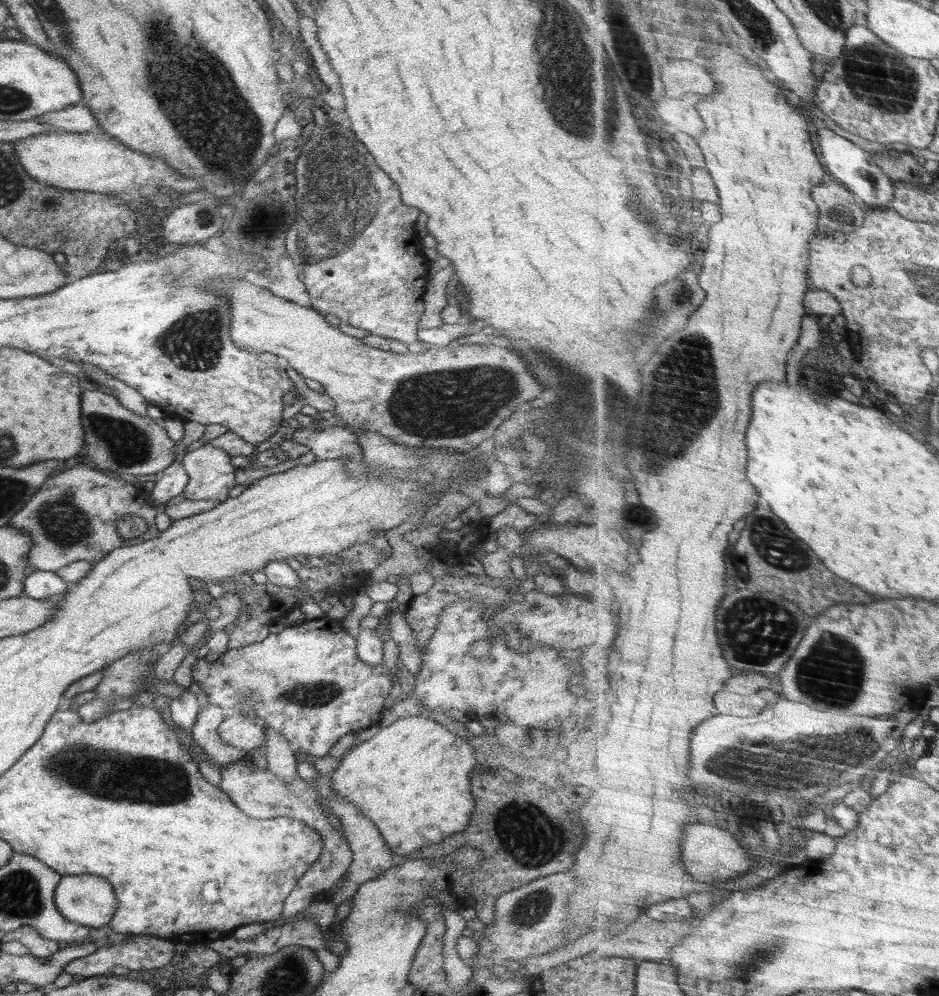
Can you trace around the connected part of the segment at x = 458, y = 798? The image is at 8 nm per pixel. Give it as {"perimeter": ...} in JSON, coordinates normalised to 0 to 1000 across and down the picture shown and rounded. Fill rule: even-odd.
{"perimeter":[[[443,718],[425,721],[405,731],[396,741],[381,744],[364,760],[358,774],[353,776],[354,792],[360,800],[377,806],[403,829],[420,858],[433,859],[457,847],[470,845],[480,837],[497,833],[506,810],[502,779],[507,767],[506,754],[497,743],[472,731],[461,720]],[[475,751],[481,751],[486,757],[481,757],[481,761],[473,761]]]}

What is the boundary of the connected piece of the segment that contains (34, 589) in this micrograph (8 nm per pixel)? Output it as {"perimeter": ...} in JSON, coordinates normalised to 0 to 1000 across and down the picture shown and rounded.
{"perimeter":[[[33,573],[27,580],[24,596],[38,602],[65,599],[75,588],[59,573]]]}

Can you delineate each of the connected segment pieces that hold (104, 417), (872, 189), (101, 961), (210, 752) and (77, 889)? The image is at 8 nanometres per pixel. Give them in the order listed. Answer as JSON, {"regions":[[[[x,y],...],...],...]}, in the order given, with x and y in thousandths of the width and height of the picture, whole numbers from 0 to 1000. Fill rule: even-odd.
{"regions":[[[[92,392],[85,400],[92,452],[104,471],[127,477],[158,478],[174,473],[185,464],[190,446],[162,420],[141,415],[120,396],[111,395],[111,392]]],[[[872,129],[870,135],[872,135],[870,143],[873,145],[873,155],[878,159],[876,163],[879,167],[882,167],[883,173],[901,185],[927,209],[933,211],[933,205],[935,205],[935,209],[939,209],[941,205],[953,200],[954,190],[949,177],[932,162],[928,153],[916,149],[907,141],[890,135],[885,130]]],[[[136,939],[136,941],[126,949],[110,950],[106,949],[102,956],[91,960],[89,962],[82,962],[72,966],[67,972],[72,978],[80,982],[88,983],[102,979],[117,979],[121,970],[131,970],[138,974],[160,974],[174,971],[179,968],[186,959],[185,949],[187,945],[170,942],[168,940],[160,939]]],[[[219,707],[217,712],[211,716],[203,738],[207,745],[213,750],[217,757],[228,766],[245,768],[261,761],[264,755],[249,751],[241,747],[232,737],[231,731],[243,716],[229,707]]],[[[96,878],[94,880],[66,879],[65,882],[58,898],[58,907],[68,922],[97,932],[116,928],[126,912],[126,906],[119,890],[111,882],[96,880]]]]}

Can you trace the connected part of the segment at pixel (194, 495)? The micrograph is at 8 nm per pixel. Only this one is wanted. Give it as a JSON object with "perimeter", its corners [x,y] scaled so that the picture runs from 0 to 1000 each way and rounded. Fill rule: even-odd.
{"perimeter":[[[224,445],[199,453],[194,468],[201,478],[195,492],[200,502],[230,502],[237,505],[253,488],[249,477],[253,470],[245,465],[246,458]]]}

